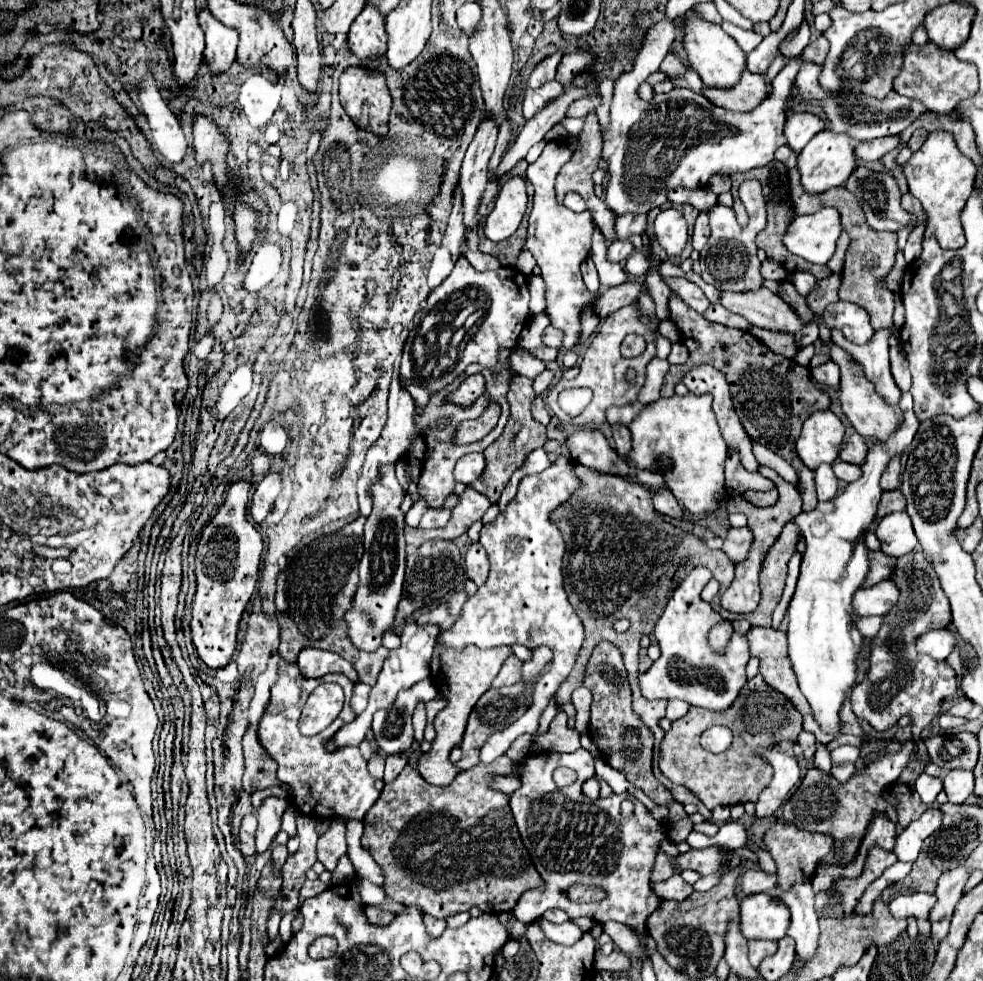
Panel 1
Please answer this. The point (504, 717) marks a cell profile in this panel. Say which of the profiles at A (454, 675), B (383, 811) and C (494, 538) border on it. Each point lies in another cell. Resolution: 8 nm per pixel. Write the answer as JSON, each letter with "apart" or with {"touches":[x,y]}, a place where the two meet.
{"A":{"touches":[470,714]},"B":{"touches":[470,767]},"C":{"touches":[500,730]}}

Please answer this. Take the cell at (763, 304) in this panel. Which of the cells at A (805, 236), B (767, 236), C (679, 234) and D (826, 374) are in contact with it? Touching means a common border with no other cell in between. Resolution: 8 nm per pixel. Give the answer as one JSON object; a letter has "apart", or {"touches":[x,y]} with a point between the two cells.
{"A":"apart","B":"apart","C":"apart","D":"apart"}

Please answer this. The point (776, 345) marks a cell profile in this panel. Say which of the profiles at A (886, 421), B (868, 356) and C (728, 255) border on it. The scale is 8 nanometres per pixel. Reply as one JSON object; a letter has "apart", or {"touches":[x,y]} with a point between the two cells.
{"A":"apart","B":"apart","C":"apart"}

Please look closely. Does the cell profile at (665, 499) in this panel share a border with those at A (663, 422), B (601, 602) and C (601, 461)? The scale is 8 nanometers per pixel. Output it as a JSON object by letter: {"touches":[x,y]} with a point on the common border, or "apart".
{"A":{"touches":[675,498]},"B":{"touches":[653,505]},"C":"apart"}

